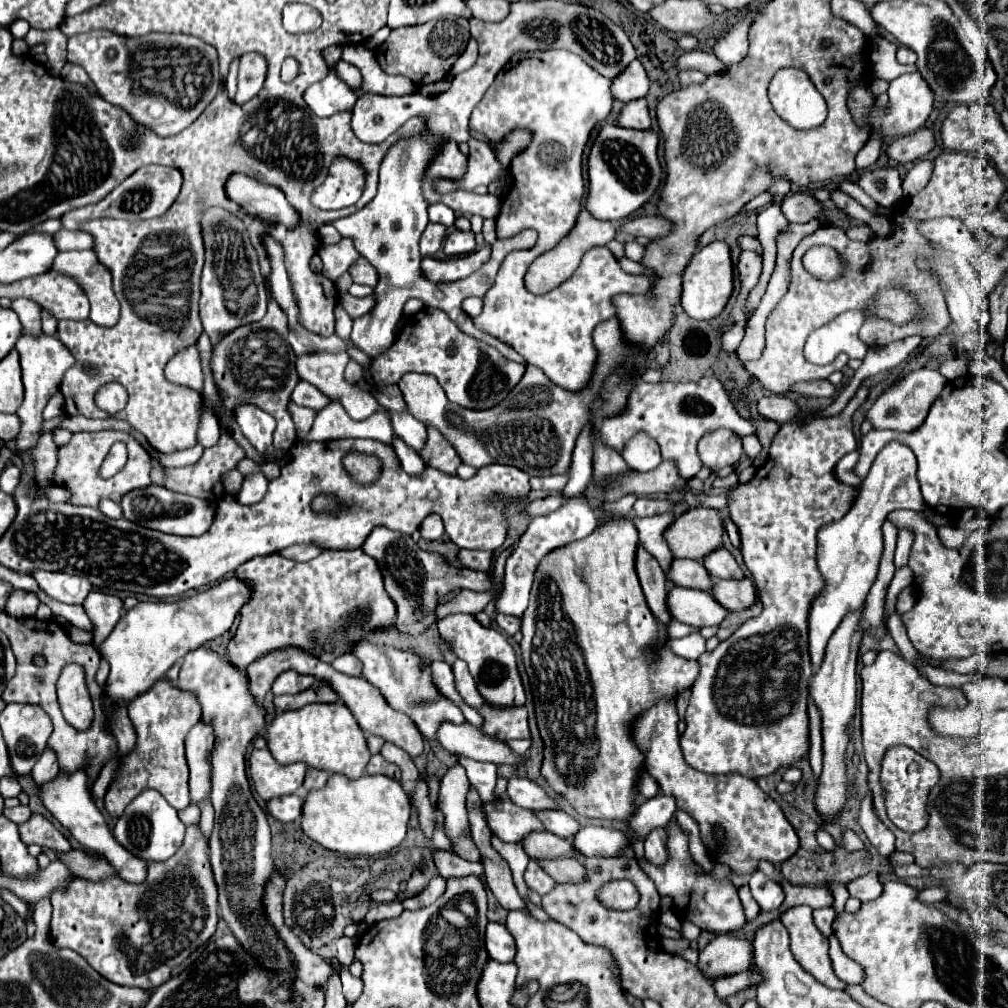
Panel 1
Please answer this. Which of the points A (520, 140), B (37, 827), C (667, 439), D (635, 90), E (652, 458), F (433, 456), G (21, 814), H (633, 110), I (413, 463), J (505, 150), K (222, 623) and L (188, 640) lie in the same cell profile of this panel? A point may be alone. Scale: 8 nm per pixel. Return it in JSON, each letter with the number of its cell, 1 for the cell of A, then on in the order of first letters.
{"A":1,"B":2,"C":3,"D":4,"E":5,"F":6,"G":7,"H":8,"I":9,"J":1,"K":10,"L":10}

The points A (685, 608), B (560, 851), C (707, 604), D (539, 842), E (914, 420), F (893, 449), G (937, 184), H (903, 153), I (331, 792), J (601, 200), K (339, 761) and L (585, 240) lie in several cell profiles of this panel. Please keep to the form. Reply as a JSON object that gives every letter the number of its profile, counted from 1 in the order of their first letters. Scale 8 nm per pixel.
{"A":1,"B":2,"C":1,"D":2,"E":3,"F":4,"G":5,"H":6,"I":7,"J":8,"K":9,"L":10}

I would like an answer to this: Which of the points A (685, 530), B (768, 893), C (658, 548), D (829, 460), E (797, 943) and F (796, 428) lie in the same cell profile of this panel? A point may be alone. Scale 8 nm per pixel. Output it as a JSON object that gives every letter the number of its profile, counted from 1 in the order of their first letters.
{"A":1,"B":2,"C":3,"D":4,"E":5,"F":4}

